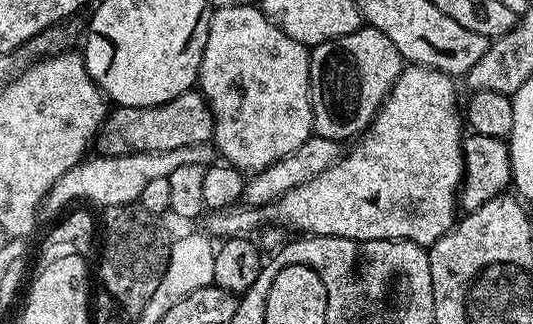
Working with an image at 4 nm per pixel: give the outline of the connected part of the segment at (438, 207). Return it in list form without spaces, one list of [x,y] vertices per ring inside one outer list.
[[[408,65],[399,73],[399,78],[387,93],[387,99],[375,113],[369,132],[359,140],[363,142],[356,141],[356,146],[348,149],[337,164],[325,168],[325,172],[313,180],[285,192],[267,206],[208,213],[202,219],[202,229],[212,239],[226,240],[250,235],[250,230],[258,231],[271,223],[288,231],[299,230],[295,232],[307,236],[352,238],[360,244],[398,238],[400,242],[415,242],[421,247],[430,248],[457,221],[457,199],[463,181],[465,126],[461,114],[458,114],[459,102],[455,99],[455,86],[451,82],[454,82],[452,75],[430,70],[428,66]]]

